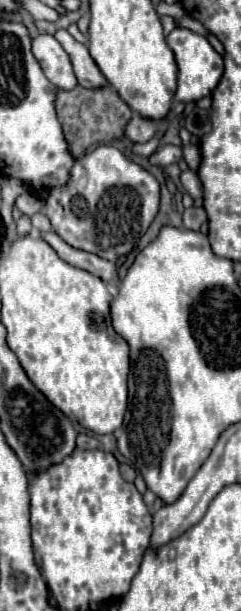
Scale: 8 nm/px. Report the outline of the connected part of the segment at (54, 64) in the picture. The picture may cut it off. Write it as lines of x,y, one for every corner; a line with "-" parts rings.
39,35
33,37
31,43
33,55
39,61
47,79
61,89
73,89
77,85
77,79
73,77
73,67
69,65
69,57
59,41
53,35

